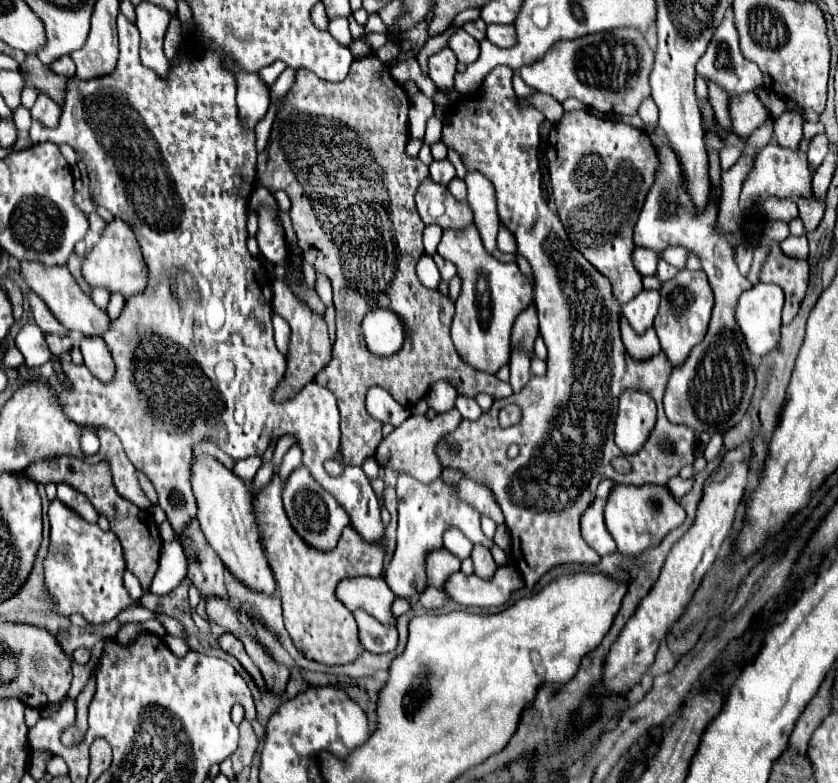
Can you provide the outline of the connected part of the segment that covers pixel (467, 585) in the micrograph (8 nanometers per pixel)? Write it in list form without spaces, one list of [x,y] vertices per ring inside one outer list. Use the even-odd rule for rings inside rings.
[[[513,565],[499,567],[491,579],[477,575],[465,575],[463,571],[449,577],[445,591],[449,597],[467,607],[499,607],[505,605],[511,595],[525,587],[525,581]]]

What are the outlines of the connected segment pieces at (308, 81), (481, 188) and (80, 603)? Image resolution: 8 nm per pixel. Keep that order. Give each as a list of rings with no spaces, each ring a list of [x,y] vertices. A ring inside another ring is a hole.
[[[377,55],[355,59],[349,75],[339,81],[323,81],[315,77],[307,69],[297,71],[295,85],[287,93],[285,103],[281,105],[277,113],[277,121],[273,123],[273,131],[267,143],[267,159],[257,165],[257,181],[267,189],[279,189],[285,191],[291,199],[291,223],[297,235],[297,247],[303,253],[303,261],[311,263],[311,267],[317,273],[323,273],[333,283],[333,301],[337,311],[337,339],[333,343],[333,359],[331,359],[331,341],[327,335],[327,325],[321,319],[321,315],[315,315],[310,308],[293,297],[293,289],[289,289],[289,283],[283,279],[277,279],[273,283],[273,309],[287,319],[291,325],[291,343],[289,343],[289,355],[287,355],[287,373],[285,383],[281,383],[281,389],[287,389],[287,395],[293,395],[299,391],[305,383],[313,381],[317,373],[317,381],[331,389],[337,397],[337,405],[340,412],[341,440],[339,457],[331,457],[325,463],[325,469],[329,475],[341,475],[345,467],[349,465],[363,465],[369,457],[375,457],[377,445],[382,441],[383,424],[375,421],[365,411],[365,393],[369,387],[377,385],[387,389],[401,405],[413,407],[419,399],[425,397],[429,387],[443,379],[449,381],[459,395],[475,397],[477,393],[489,393],[495,399],[509,397],[513,393],[511,385],[505,381],[499,381],[495,375],[477,371],[471,365],[467,365],[459,353],[453,347],[449,327],[451,317],[455,313],[455,305],[449,295],[439,293],[437,289],[427,289],[421,285],[415,265],[423,257],[423,229],[425,223],[421,221],[417,207],[415,207],[415,193],[419,185],[429,177],[429,167],[423,165],[417,157],[409,157],[405,147],[409,143],[409,129],[407,129],[407,111],[409,111],[409,95],[405,89],[391,77],[389,73],[389,85],[381,81],[381,75],[375,71],[375,67],[389,67],[385,61],[381,61]],[[337,123],[347,125],[349,129],[333,129]],[[383,307],[397,311],[407,325],[409,333],[409,347],[403,347],[399,353],[391,357],[375,355],[367,349],[361,323],[365,313]]]
[[[467,169],[467,201],[473,209],[473,217],[477,217],[477,229],[481,233],[485,249],[502,262],[516,262],[514,254],[499,253],[495,247],[495,237],[499,231],[499,217],[495,209],[495,191],[487,177],[483,177],[475,169]]]
[[[57,499],[49,507],[49,519],[51,519],[51,547],[45,559],[45,581],[49,593],[53,595],[53,603],[55,603],[53,607],[57,609],[57,613],[59,615],[81,613],[89,623],[97,625],[117,617],[117,613],[123,611],[125,607],[135,605],[135,601],[127,595],[123,587],[125,561],[119,539],[111,531],[103,531],[97,523],[87,523],[83,517],[79,517],[75,511],[65,507]]]

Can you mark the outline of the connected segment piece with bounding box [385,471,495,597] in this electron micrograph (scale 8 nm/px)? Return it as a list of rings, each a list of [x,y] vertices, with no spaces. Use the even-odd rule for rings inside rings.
[[[401,471],[397,479],[397,511],[399,511],[399,527],[397,527],[397,549],[385,569],[385,583],[397,597],[413,597],[421,595],[429,583],[425,573],[425,559],[435,549],[441,549],[443,545],[443,533],[449,527],[457,527],[471,539],[473,543],[483,543],[491,548],[495,545],[493,539],[488,539],[479,525],[479,513],[473,505],[463,501],[459,497],[459,485],[457,483],[445,483],[441,477],[431,483],[421,483],[409,473]]]

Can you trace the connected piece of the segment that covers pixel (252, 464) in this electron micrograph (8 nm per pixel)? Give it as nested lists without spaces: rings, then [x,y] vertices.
[[[253,455],[253,457],[249,457],[249,459],[241,459],[241,461],[235,463],[233,473],[241,475],[241,479],[245,479],[245,481],[249,483],[249,481],[255,477],[257,469],[261,467],[261,463],[263,463],[263,457],[261,457],[261,455]]]

